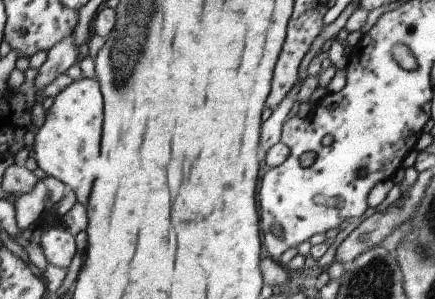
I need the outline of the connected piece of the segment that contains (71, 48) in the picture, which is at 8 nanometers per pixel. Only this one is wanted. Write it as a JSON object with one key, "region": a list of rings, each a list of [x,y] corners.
{"region":[[[75,26],[71,28],[69,36],[55,42],[47,51],[47,58],[37,69],[37,76],[33,82],[35,91],[44,89],[76,62],[79,48],[73,42],[73,32],[75,32]]]}

